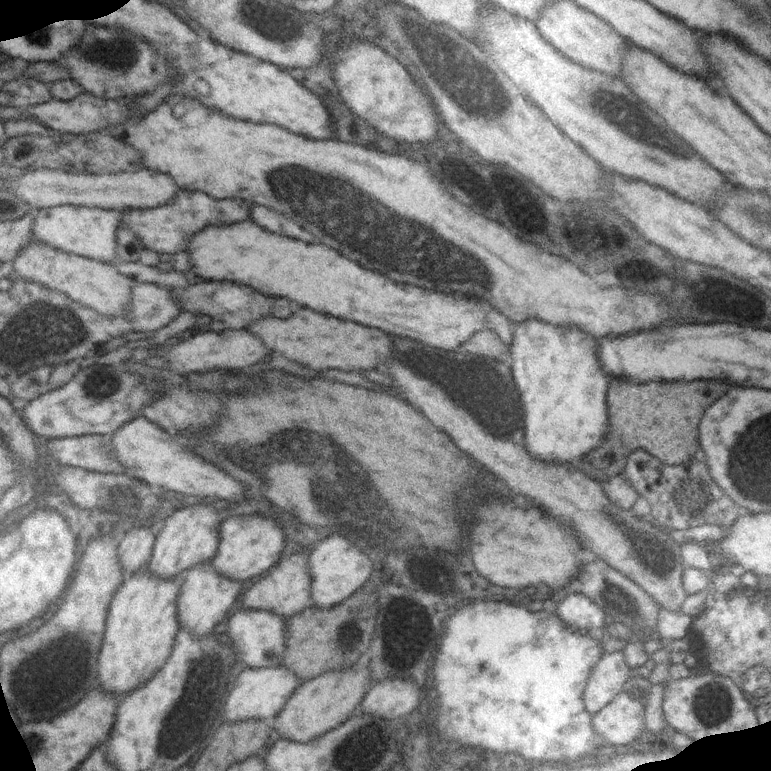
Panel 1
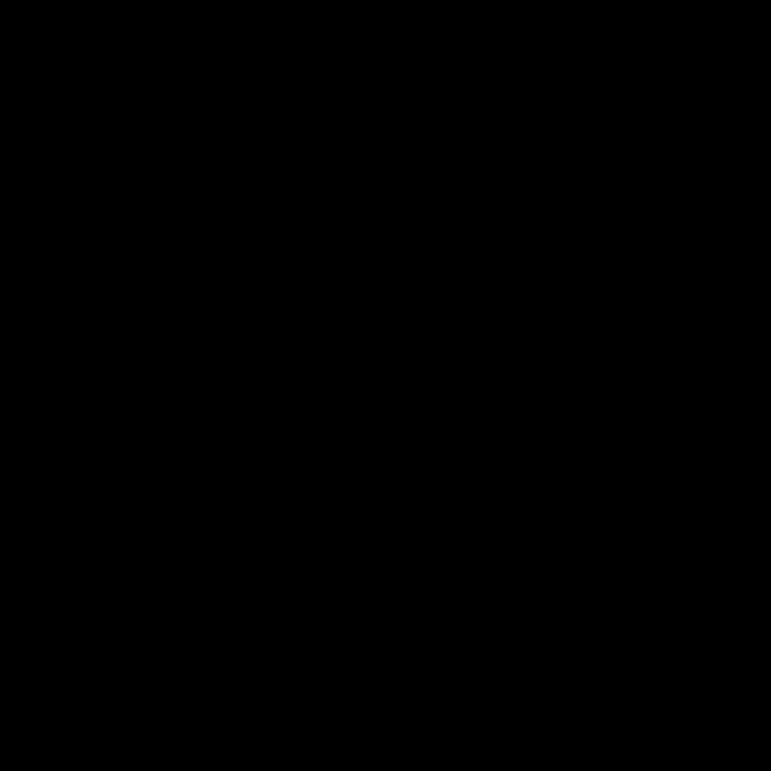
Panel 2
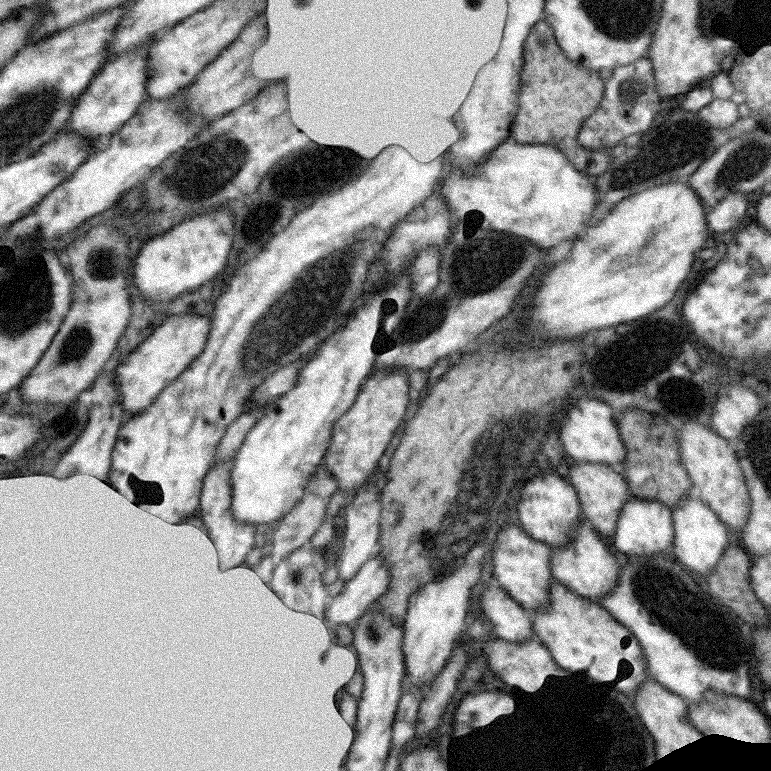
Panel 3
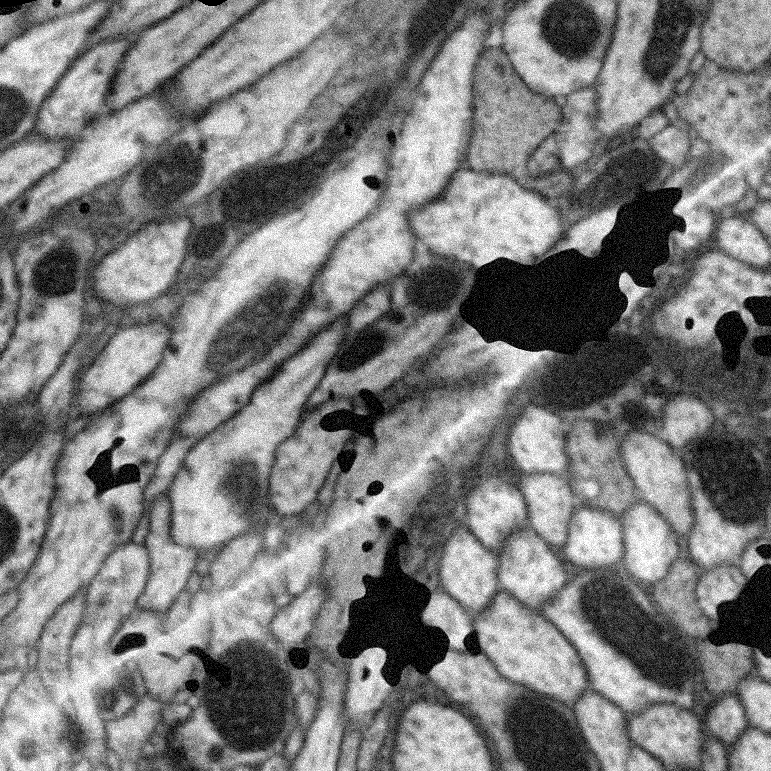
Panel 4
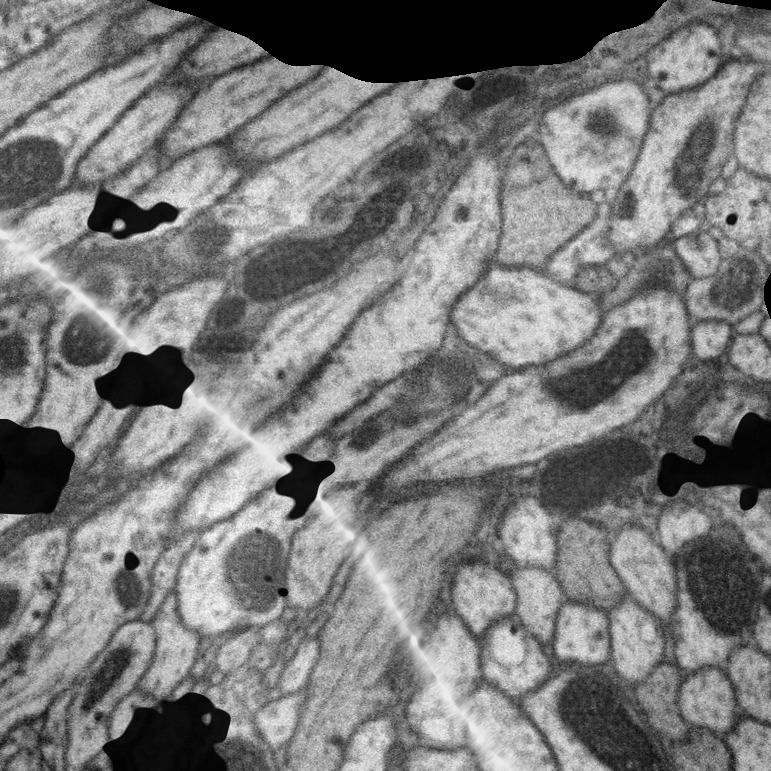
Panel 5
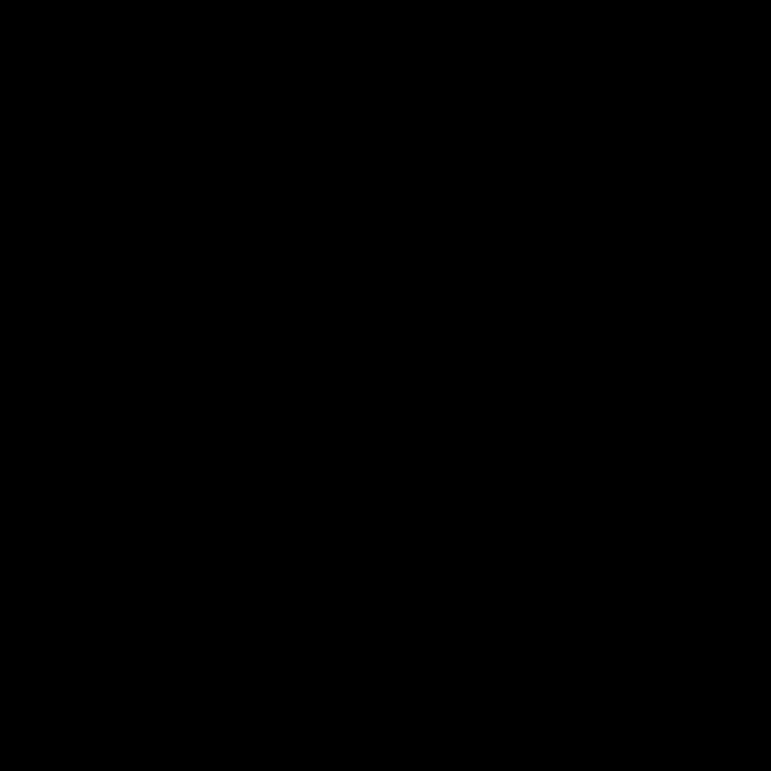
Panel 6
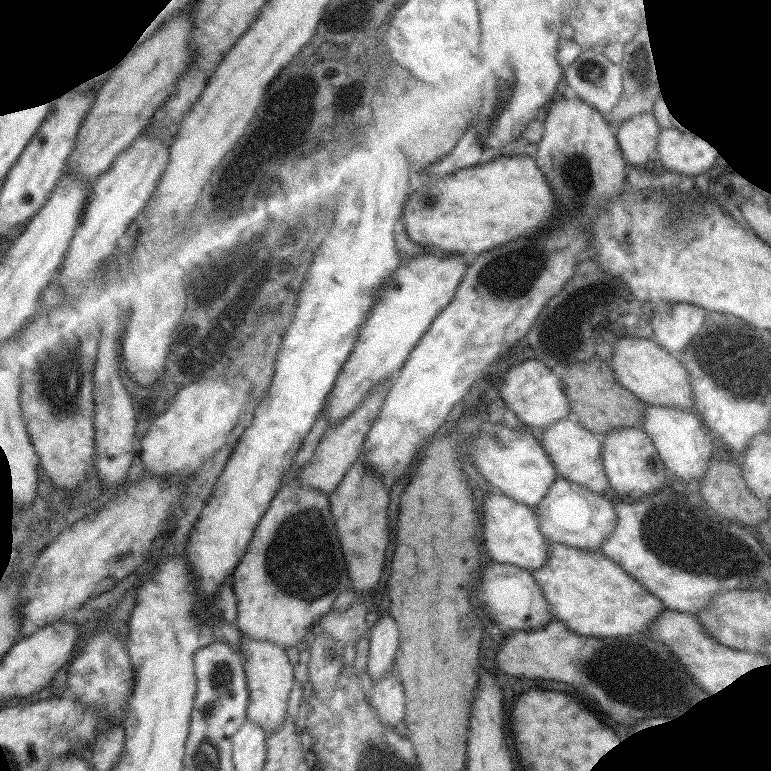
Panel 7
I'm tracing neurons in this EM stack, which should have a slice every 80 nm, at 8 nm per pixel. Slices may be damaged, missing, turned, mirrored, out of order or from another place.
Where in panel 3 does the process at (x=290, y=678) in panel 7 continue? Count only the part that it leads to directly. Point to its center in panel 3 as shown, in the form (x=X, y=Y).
(x=232, y=542)

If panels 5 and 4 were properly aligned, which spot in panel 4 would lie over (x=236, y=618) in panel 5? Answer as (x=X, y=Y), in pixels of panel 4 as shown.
(x=224, y=538)

